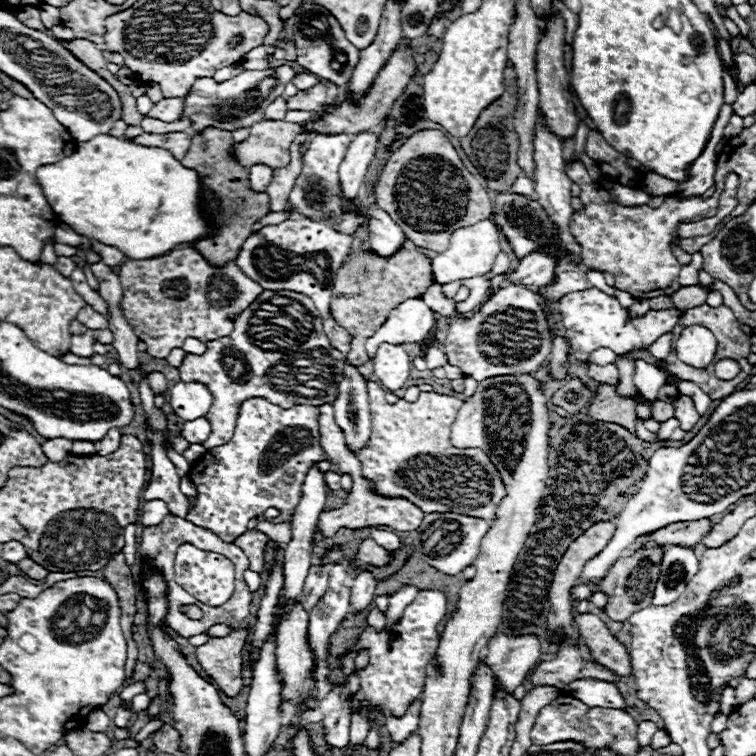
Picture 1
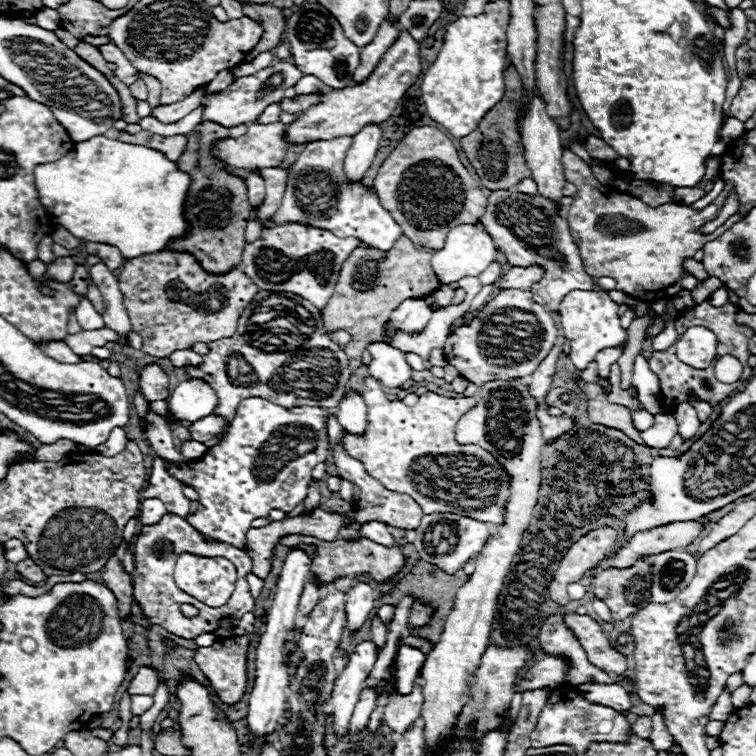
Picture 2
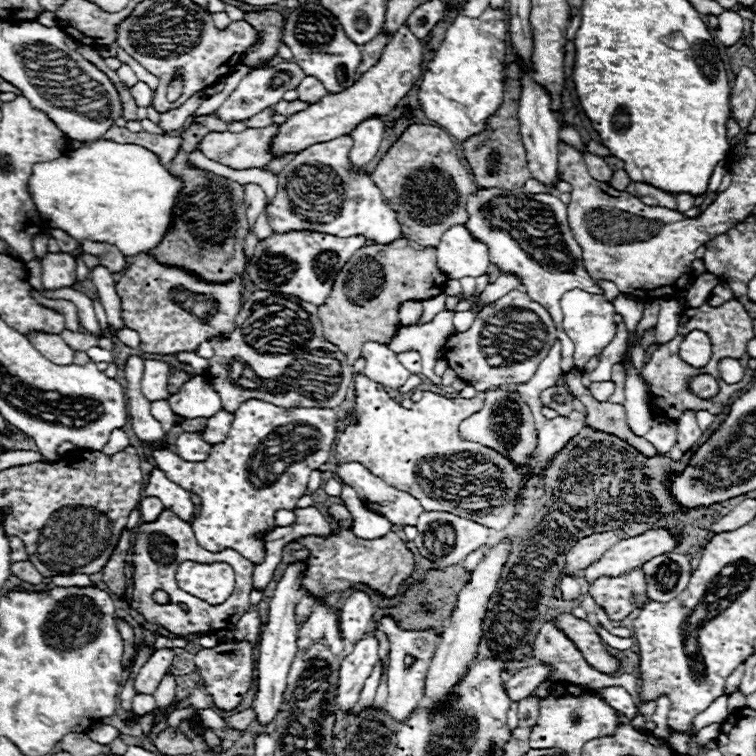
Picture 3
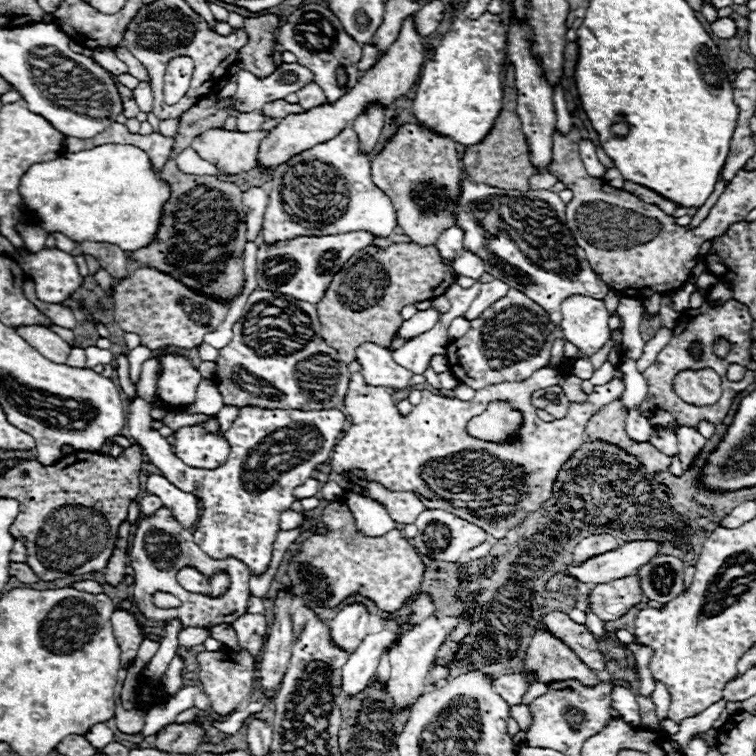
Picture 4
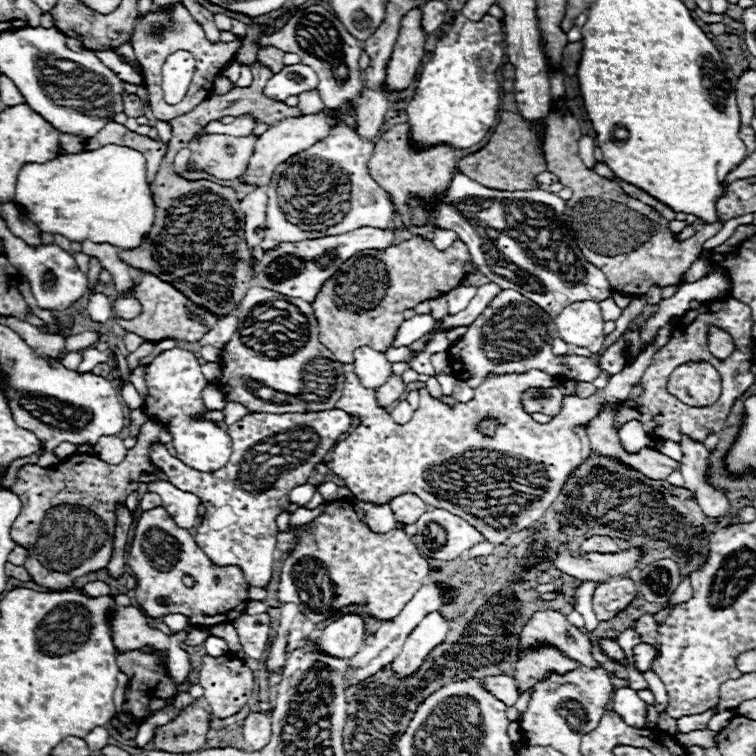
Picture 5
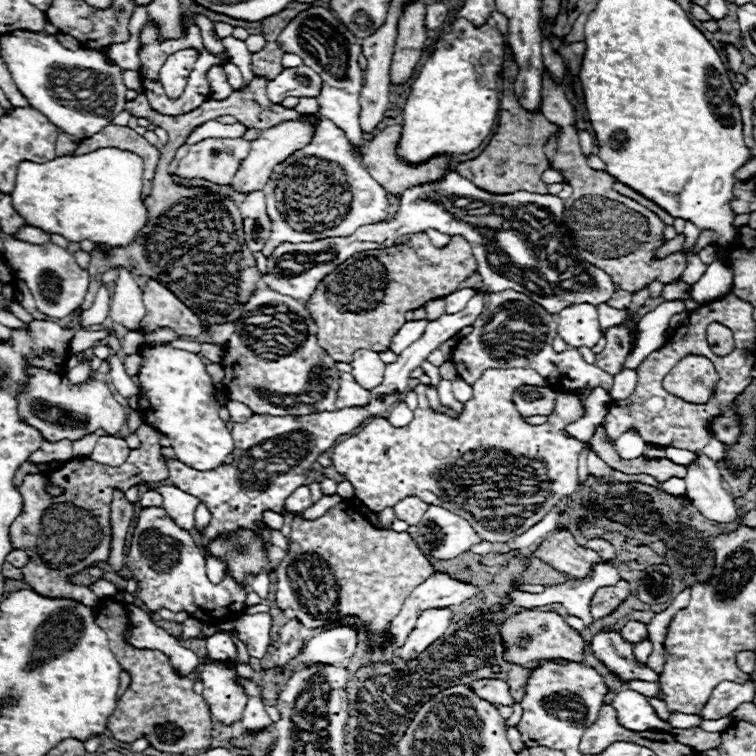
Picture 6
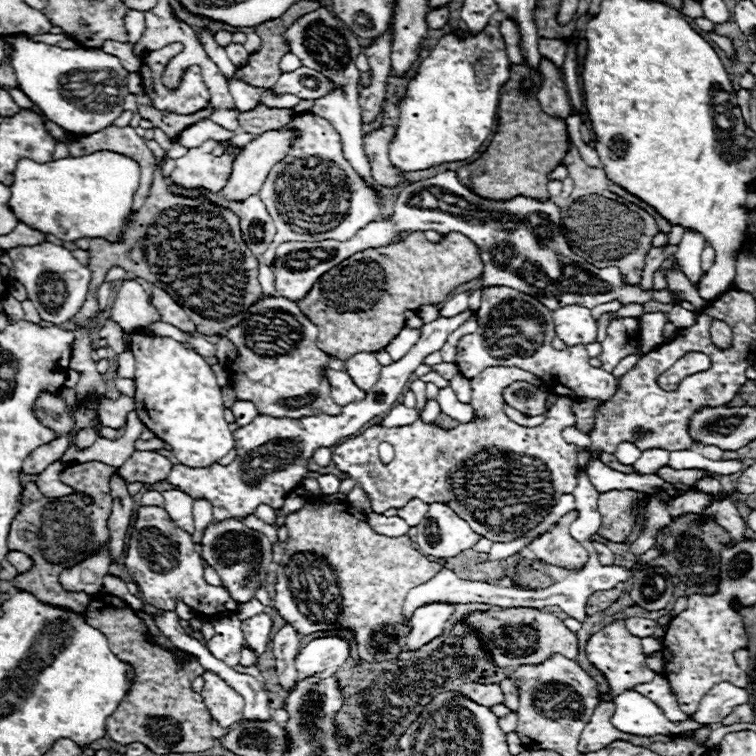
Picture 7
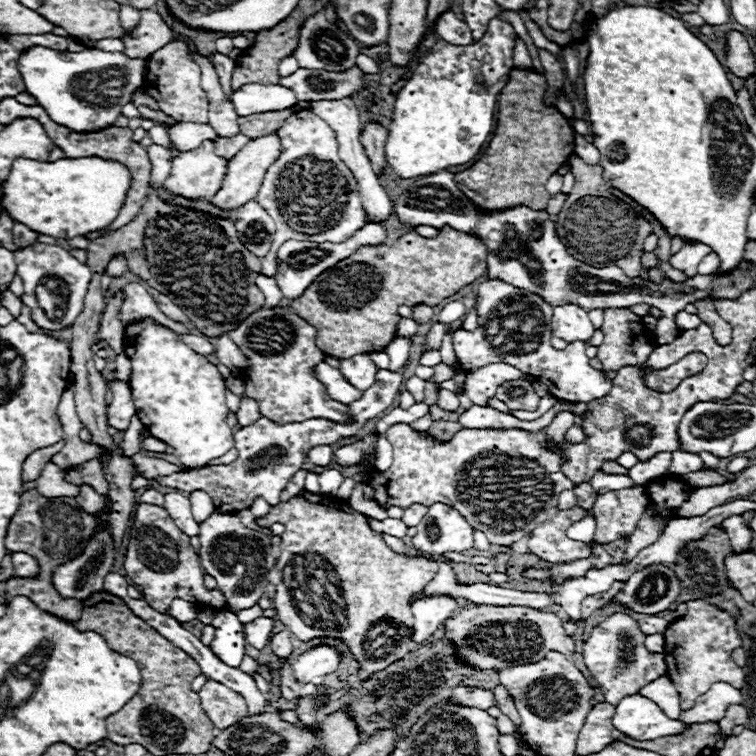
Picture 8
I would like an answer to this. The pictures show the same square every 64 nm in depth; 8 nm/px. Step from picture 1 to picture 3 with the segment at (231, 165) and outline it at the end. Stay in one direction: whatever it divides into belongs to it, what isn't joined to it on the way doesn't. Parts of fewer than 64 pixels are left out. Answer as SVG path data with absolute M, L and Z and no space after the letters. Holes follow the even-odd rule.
M198 116L194 124L180 134L182 144L178 154L168 164L168 172L182 180L182 188L174 202L174 222L170 230L164 234L160 244L152 248L148 254L154 256L164 266L176 266L186 272L192 272L196 278L204 282L226 284L244 272L244 238L248 232L246 208L244 208L244 188L238 182L232 182L222 176L214 176L210 172L194 170L186 166L186 156L196 150L198 140L206 136L206 132L222 132L226 124L214 116Z

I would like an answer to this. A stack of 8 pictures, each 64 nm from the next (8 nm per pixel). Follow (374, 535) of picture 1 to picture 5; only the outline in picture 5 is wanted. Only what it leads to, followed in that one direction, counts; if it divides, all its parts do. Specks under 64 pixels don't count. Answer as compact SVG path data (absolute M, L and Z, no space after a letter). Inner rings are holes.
M352 500L352 506L362 522L366 522L374 532L390 532L396 528L390 506L374 506L362 500Z

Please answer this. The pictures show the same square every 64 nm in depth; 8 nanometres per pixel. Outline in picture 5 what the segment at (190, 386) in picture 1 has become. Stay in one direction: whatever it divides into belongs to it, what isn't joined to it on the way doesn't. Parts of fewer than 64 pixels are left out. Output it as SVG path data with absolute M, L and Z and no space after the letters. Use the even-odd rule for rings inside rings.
M208 384L202 392L202 398L204 398L204 406L206 410L222 410L226 406L226 396L220 388L216 388L214 384Z

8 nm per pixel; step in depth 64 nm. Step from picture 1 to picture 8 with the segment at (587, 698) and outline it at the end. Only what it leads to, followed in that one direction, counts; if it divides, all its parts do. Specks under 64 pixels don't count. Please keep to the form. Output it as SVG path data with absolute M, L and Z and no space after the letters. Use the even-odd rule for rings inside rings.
M640 694L626 696L616 706L614 726L634 740L654 740L684 728L682 722L668 718L652 700Z

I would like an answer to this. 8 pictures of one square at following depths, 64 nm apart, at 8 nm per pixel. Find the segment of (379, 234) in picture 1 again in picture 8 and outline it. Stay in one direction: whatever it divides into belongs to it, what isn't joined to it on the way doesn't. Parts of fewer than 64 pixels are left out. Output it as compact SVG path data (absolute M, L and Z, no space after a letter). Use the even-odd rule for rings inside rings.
M300 110L294 116L290 116L278 130L276 130L282 152L276 158L276 162L266 170L264 182L260 186L260 192L256 194L256 202L272 216L276 222L276 234L270 246L270 252L262 258L262 274L274 276L278 268L278 248L286 240L308 240L308 242L344 242L350 236L354 236L356 230L360 230L364 222L364 212L360 206L360 196L356 190L356 180L338 158L338 144L336 144L336 132L318 116L314 116L310 110Z

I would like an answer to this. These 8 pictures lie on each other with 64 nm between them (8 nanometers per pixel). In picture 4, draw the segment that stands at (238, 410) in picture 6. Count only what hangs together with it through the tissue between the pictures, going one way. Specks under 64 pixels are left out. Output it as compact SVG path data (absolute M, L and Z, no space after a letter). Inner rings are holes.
M224 406L222 412L218 412L216 420L220 422L222 430L228 430L230 424L236 420L236 416L238 416L238 406Z

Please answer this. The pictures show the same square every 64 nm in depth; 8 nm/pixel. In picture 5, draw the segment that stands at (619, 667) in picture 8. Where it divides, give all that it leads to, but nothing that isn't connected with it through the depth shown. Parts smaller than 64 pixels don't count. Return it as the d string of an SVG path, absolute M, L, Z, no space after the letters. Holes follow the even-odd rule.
M602 638L602 640L598 642L598 646L600 646L600 650L602 650L608 658L612 658L612 660L628 666L628 658L626 658L624 650L618 646L618 642L616 642L614 638ZM652 670L642 672L642 676L644 676L644 680L650 684L650 688L652 688L652 693L655 698L654 706L657 708L659 713L664 712L668 705L668 693L666 688L664 688L664 684L660 682L660 678L658 678Z

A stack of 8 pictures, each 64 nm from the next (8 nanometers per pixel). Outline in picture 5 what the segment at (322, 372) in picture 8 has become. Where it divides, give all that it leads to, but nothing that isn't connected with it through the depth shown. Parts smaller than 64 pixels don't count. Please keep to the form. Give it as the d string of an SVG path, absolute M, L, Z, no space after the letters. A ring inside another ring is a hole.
M666 326L660 330L656 344L646 348L632 366L626 366L622 372L614 374L604 390L598 390L590 398L578 398L578 396L564 396L562 410L558 416L554 416L548 424L538 424L532 420L530 414L524 412L520 398L526 388L550 388L558 386L558 380L552 376L540 372L540 370L530 370L524 374L490 374L476 390L474 398L470 402L458 402L454 408L446 406L440 400L432 400L430 394L420 388L420 408L414 412L412 420L408 424L394 424L390 414L384 408L378 408L374 392L370 388L364 388L358 380L356 374L346 374L344 390L338 400L338 408L346 412L354 412L358 416L358 426L350 432L348 438L338 442L334 450L330 452L332 462L328 464L334 474L344 478L346 486L352 490L354 498L362 502L372 502L372 504L390 504L396 496L402 494L416 494L422 500L426 500L428 506L434 508L446 508L448 512L454 512L456 516L462 516L468 524L478 528L478 532L492 544L502 544L506 542L508 534L520 532L528 528L530 524L538 522L544 512L554 504L558 494L562 492L568 476L580 466L580 440L572 432L574 426L586 424L600 412L600 402L622 402L630 396L632 386L642 378L644 370L648 368L652 360L652 352L656 352L660 346L668 344L672 336L672 326ZM482 418L496 418L500 422L496 436L484 436L476 430Z

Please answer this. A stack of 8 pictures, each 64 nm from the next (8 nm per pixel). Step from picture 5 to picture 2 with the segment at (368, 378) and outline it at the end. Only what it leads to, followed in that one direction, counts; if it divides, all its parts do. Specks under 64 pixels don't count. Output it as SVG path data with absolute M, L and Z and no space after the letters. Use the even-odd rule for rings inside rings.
M372 342L366 348L372 356L368 364L368 374L376 378L382 386L400 388L412 376L412 370L404 360L404 352L392 348L386 342Z

